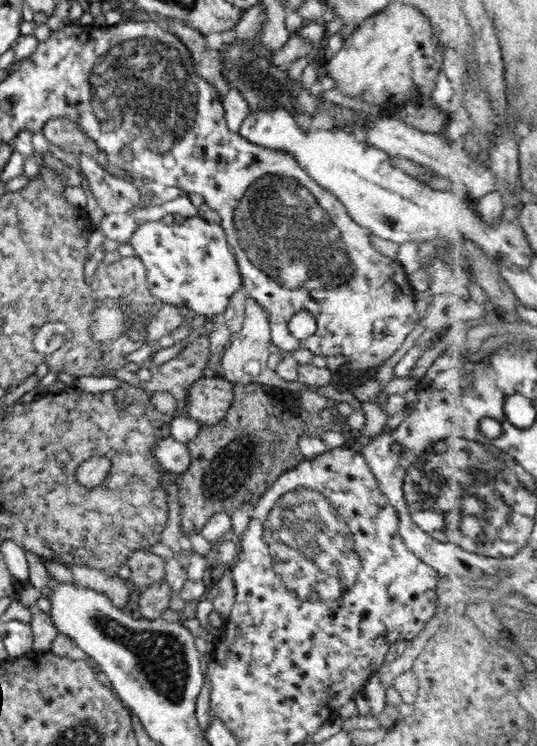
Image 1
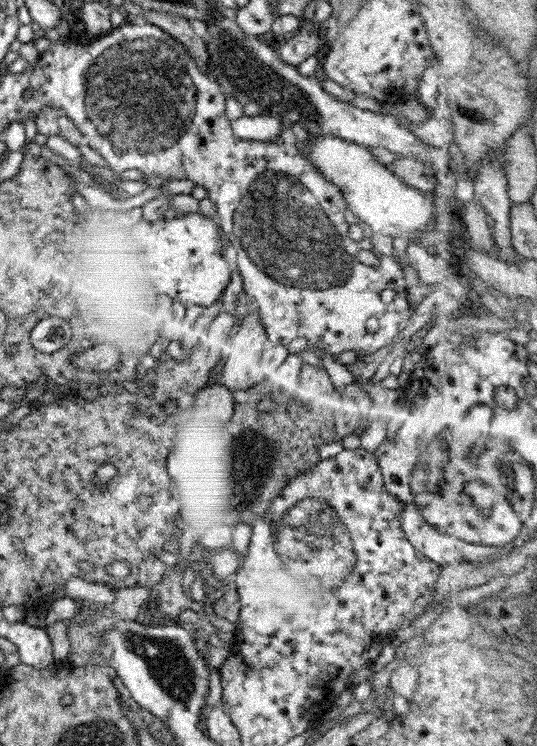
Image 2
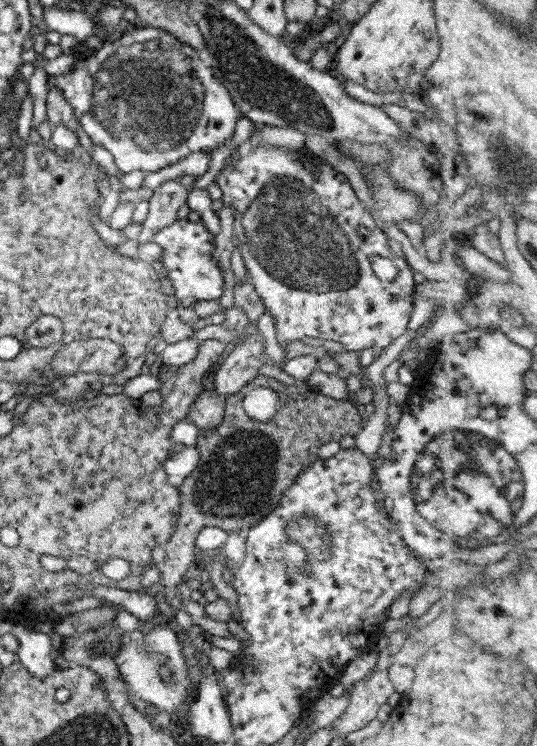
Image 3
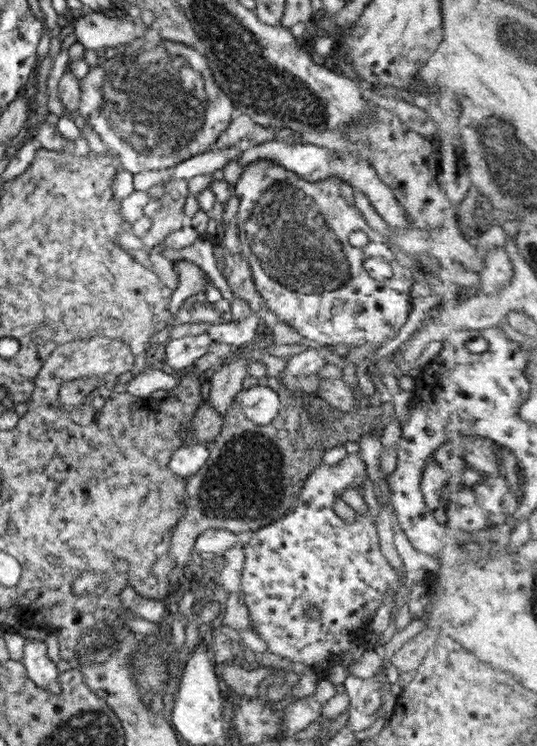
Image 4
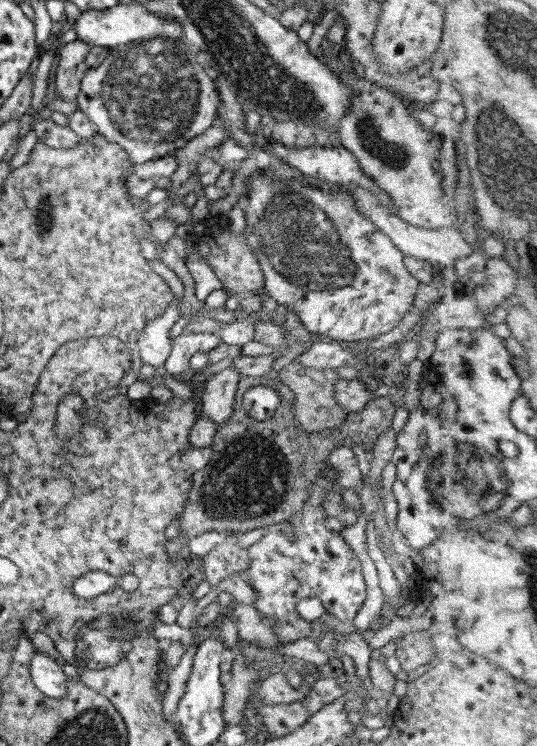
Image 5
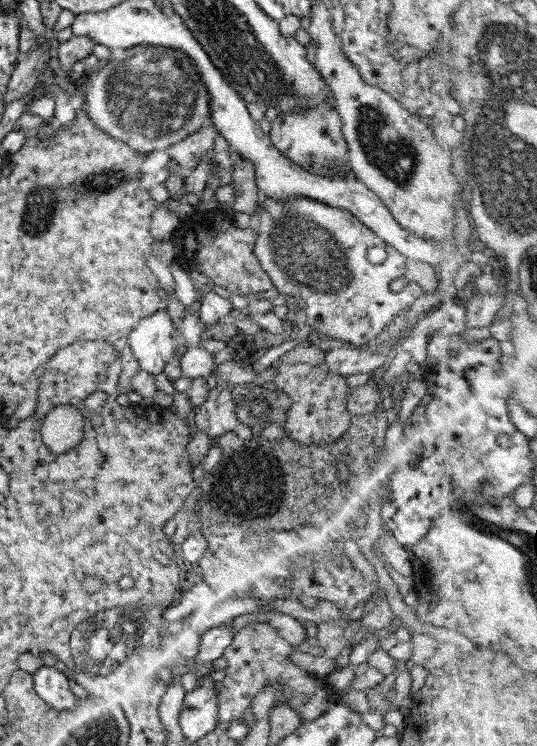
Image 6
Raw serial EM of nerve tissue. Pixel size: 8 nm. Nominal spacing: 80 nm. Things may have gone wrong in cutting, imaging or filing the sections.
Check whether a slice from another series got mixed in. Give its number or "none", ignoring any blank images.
none

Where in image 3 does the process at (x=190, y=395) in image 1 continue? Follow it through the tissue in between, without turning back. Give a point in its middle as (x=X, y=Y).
(x=207, y=411)

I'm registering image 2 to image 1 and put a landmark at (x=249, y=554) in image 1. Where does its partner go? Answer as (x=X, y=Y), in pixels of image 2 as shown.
(x=252, y=558)

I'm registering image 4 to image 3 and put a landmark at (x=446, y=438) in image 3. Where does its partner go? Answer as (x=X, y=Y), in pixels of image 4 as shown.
(x=453, y=439)

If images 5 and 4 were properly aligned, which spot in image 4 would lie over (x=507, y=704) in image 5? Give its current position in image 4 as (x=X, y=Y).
(x=499, y=705)

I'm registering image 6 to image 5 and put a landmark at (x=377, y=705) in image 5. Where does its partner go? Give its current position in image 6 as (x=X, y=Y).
(x=385, y=704)

